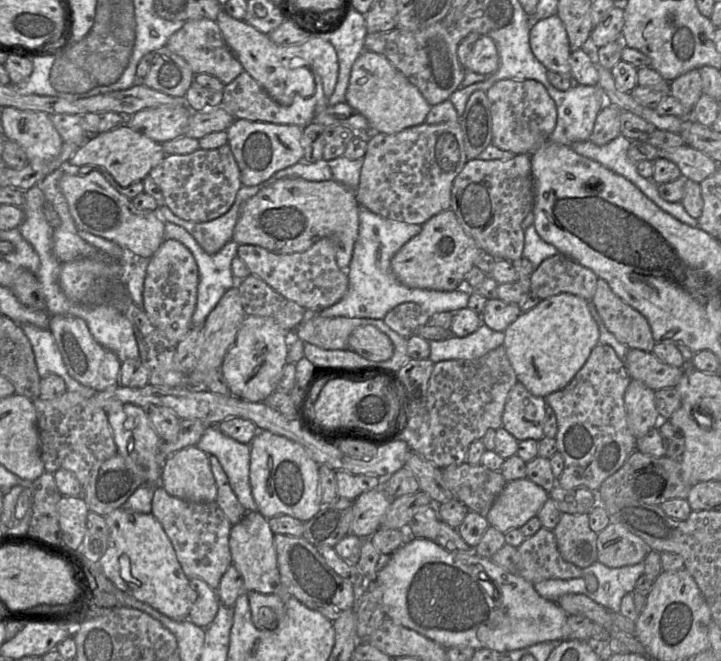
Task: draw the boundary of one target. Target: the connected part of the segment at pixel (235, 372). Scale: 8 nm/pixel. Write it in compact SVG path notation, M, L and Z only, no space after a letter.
M245 317L220 367L231 395L249 402L263 402L276 390L282 370L288 362L290 335L292 331L285 330L272 318Z

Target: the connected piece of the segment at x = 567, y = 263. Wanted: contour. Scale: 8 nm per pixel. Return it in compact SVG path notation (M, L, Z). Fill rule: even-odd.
M557 253L532 273L530 290L541 300L569 293L589 301L595 294L597 280L593 271Z

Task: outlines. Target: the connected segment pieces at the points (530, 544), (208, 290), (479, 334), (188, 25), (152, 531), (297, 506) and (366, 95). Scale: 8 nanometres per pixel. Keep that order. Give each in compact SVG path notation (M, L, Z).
M543 526L533 536L525 538L517 547L517 551L517 574L533 585L548 579L567 580L578 578L582 574L581 568L562 558L554 533Z
M168 221L165 222L165 240L166 239L175 239L184 244L191 251L197 263L199 283L197 287L196 307L192 316L192 325L203 326L206 318L216 307L225 292L233 286L236 286L237 280L232 274L231 264L232 260L237 256L237 249L239 244L234 241L229 241L217 253L208 254L201 248L193 236L184 228Z
M481 313L481 324L478 329L465 337L449 336L445 340L440 341L429 341L430 355L429 358L433 363L438 363L447 360L473 360L482 357L491 350L503 345L504 343L504 332L493 331L482 321Z
M206 18L189 20L175 32L166 46L182 57L194 74L210 74L217 77L224 85L231 83L243 71L243 66L229 48L216 21Z
M123 507L111 511L104 518L108 527L109 538L107 550L98 561L103 574L119 590L150 605L165 616L175 621L187 619L190 609L189 579L184 574L173 545L160 522L151 513L137 513Z
M259 430L252 439L250 486L257 511L270 519L289 515L302 522L313 518L322 503L319 489L319 464L298 443L267 430Z
M364 50L359 55L352 66L345 103L368 120L371 132L386 134L397 133L406 128L424 123L431 109L431 105L429 105L419 89L397 70L387 58L367 50Z

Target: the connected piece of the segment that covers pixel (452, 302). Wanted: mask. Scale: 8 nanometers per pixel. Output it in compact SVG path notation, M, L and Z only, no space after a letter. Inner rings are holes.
M360 205L359 233L354 245L352 259L347 270L349 286L345 296L334 305L320 311L323 317L349 317L384 319L394 307L405 303L418 304L428 316L441 312L457 312L468 307L470 290L437 291L409 288L401 284L393 274L391 259L410 239L421 232L422 225L394 221L374 214Z

